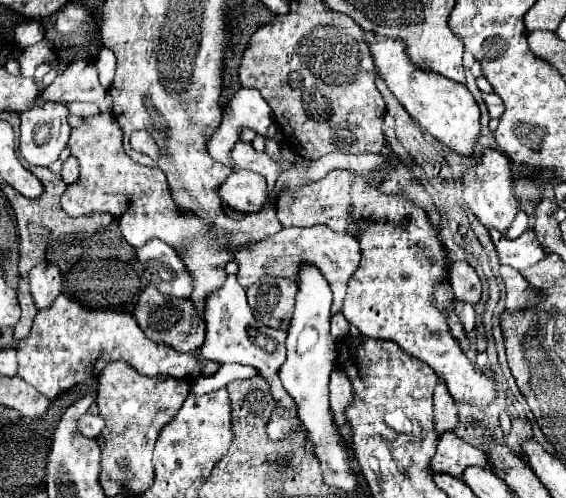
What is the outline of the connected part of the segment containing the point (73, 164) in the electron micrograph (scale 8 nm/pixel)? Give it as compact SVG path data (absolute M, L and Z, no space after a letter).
M71 157L71 159L67 159L67 161L63 163L61 175L65 175L65 181L67 181L67 183L73 183L73 181L79 179L79 163L77 163L75 157Z

